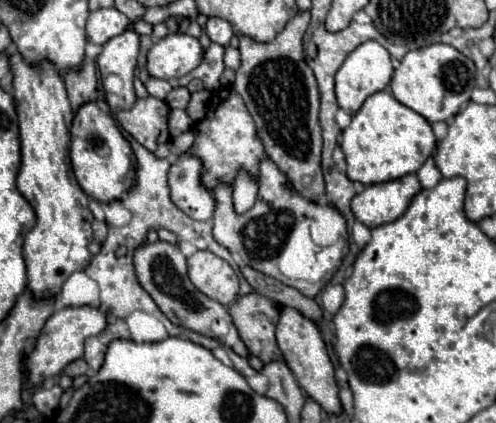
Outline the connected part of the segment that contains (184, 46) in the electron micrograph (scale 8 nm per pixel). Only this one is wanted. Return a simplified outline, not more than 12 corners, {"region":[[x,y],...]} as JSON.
{"region":[[168,34],[146,56],[152,78],[178,80],[202,60],[188,34]]}

